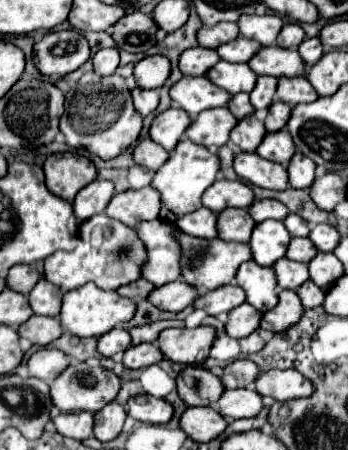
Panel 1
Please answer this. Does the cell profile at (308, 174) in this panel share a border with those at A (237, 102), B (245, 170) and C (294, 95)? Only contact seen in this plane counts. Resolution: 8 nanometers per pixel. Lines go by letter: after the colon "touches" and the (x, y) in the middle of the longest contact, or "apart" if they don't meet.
A: apart
B: touches (288, 175)
C: apart

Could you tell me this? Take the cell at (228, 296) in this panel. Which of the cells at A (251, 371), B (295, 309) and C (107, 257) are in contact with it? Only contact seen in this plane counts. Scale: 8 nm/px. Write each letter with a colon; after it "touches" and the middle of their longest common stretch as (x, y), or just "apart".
A: apart
B: apart
C: apart

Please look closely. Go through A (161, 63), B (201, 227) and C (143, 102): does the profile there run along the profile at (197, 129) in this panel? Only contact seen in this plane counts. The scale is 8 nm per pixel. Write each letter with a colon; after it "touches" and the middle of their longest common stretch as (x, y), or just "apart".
A: apart
B: apart
C: apart

